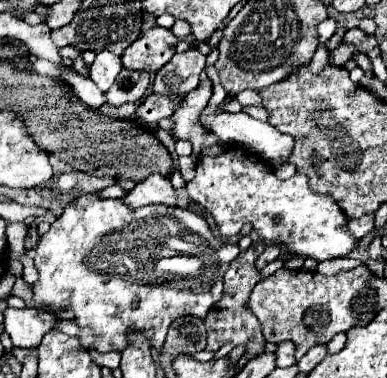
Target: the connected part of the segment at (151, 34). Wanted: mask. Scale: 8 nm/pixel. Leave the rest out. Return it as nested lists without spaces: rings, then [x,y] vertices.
[[[155,26],[141,34],[141,38],[125,50],[125,54],[121,56],[123,66],[129,70],[157,72],[173,58],[177,42],[179,40],[171,30]]]

